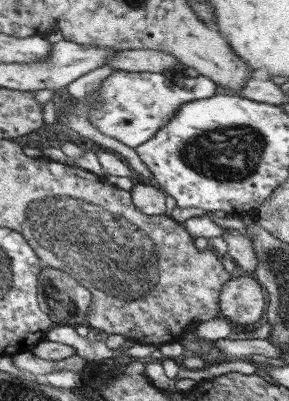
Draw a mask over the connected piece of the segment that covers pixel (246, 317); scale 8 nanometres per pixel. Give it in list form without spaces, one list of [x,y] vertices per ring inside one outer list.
[[[248,276],[226,281],[218,293],[219,316],[232,324],[252,324],[262,313],[261,286]]]

